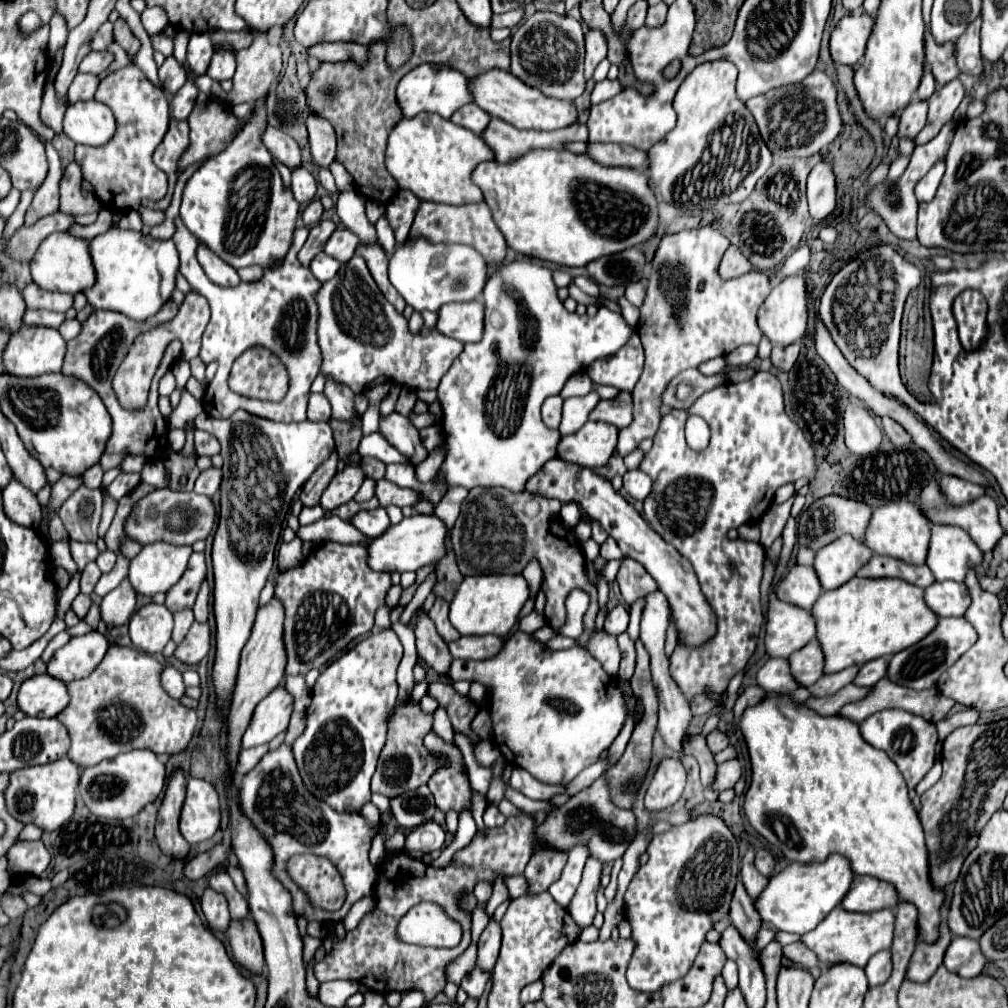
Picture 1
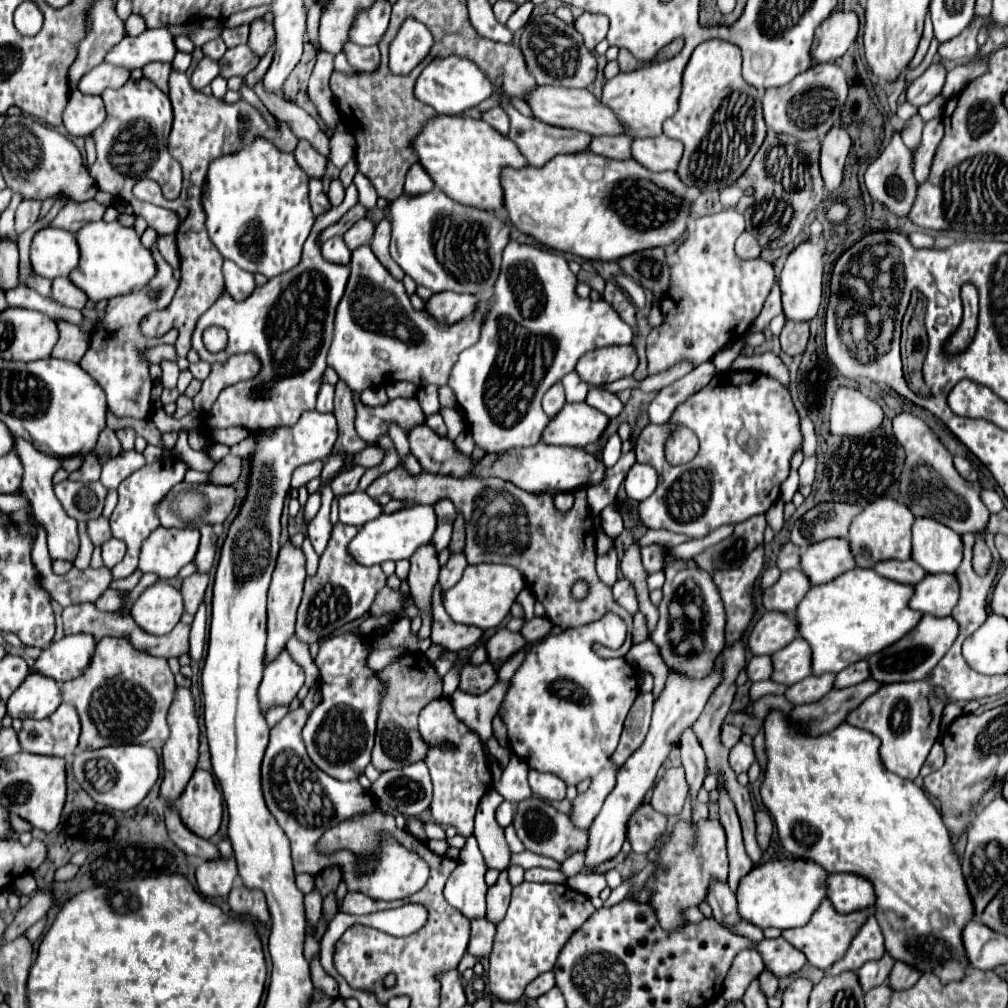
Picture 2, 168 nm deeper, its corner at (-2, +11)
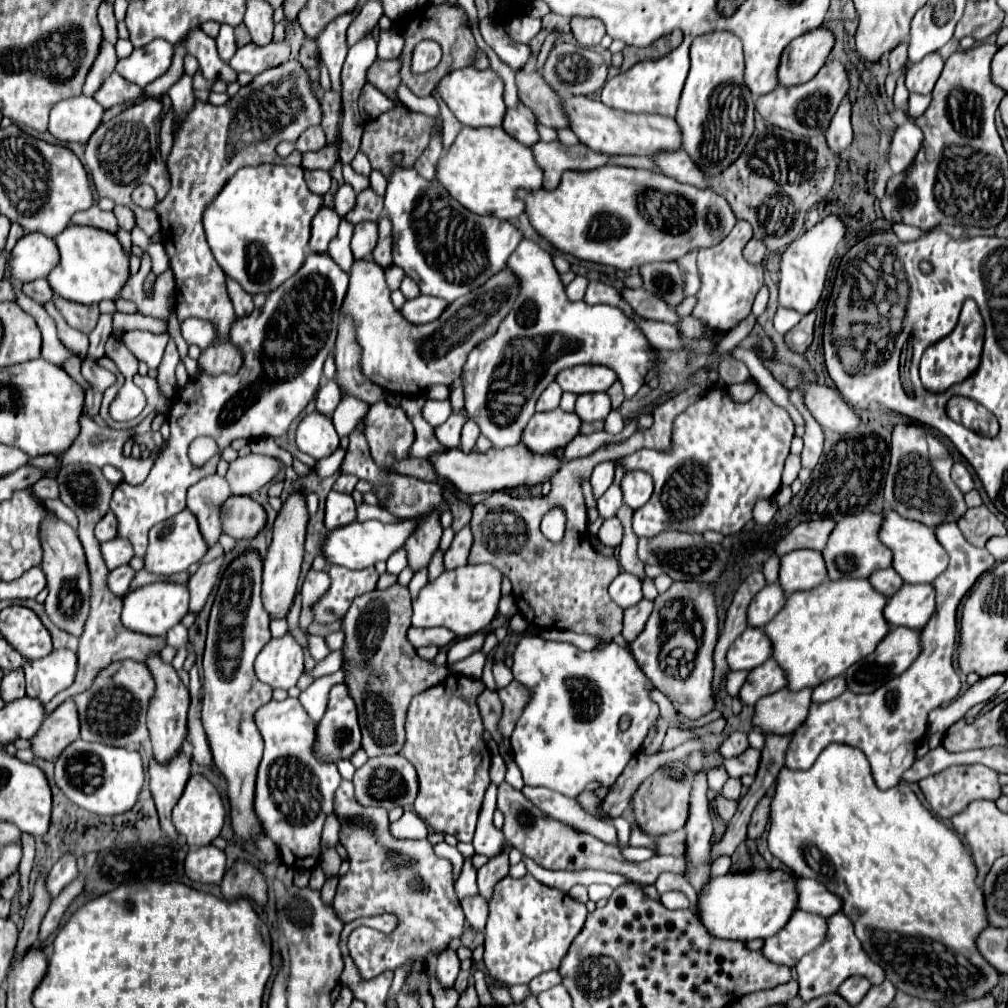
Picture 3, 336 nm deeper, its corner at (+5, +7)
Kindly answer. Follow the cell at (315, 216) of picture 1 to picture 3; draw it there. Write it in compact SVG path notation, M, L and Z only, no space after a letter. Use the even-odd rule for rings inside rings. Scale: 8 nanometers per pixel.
M342 185L338 191L336 191L336 197L334 197L334 211L340 215L340 217L346 217L356 205L356 193L350 185Z

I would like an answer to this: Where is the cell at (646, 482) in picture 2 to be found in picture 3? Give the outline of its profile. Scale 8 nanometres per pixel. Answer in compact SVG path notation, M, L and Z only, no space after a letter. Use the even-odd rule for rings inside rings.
M630 471L622 479L622 491L624 491L624 503L632 509L642 507L650 495L652 495L652 477L644 471Z

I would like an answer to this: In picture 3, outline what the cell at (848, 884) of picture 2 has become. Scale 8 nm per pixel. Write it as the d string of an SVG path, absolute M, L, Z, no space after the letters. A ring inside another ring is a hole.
M796 879L796 893L798 893L798 909L830 917L832 913L840 911L840 899L834 897L834 893L826 891L818 881L814 879Z

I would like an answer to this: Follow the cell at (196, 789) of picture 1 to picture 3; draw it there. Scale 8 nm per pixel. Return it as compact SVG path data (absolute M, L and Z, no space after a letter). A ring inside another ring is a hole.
M192 775L182 797L180 797L180 801L176 803L176 807L172 811L172 821L174 821L178 835L192 849L210 845L220 835L224 819L226 819L226 809L224 809L224 801L222 801L218 789L204 775Z

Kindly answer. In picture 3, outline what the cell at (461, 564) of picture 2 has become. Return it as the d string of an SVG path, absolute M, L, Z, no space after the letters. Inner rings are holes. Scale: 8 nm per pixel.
M466 525L454 535L450 549L444 553L446 569L456 569L458 565L466 565L470 547L472 547L472 531L470 531L470 525Z

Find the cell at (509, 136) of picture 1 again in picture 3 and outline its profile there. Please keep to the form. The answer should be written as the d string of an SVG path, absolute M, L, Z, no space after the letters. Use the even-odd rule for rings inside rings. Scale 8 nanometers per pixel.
M558 141L554 143L536 143L532 147L538 165L544 171L544 187L556 189L564 171L594 171L608 165L608 157L594 153L586 145L566 147Z

